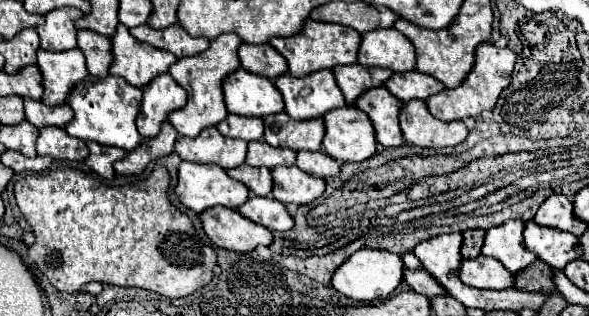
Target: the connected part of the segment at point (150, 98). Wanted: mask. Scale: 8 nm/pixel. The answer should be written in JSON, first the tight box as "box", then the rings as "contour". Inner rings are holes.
{"box":[137,73,187,137],"contour":[[[163,73],[143,89],[143,101],[137,117],[137,129],[143,137],[155,137],[159,133],[161,121],[167,119],[169,111],[183,107],[187,93],[179,87],[169,73]]]}

